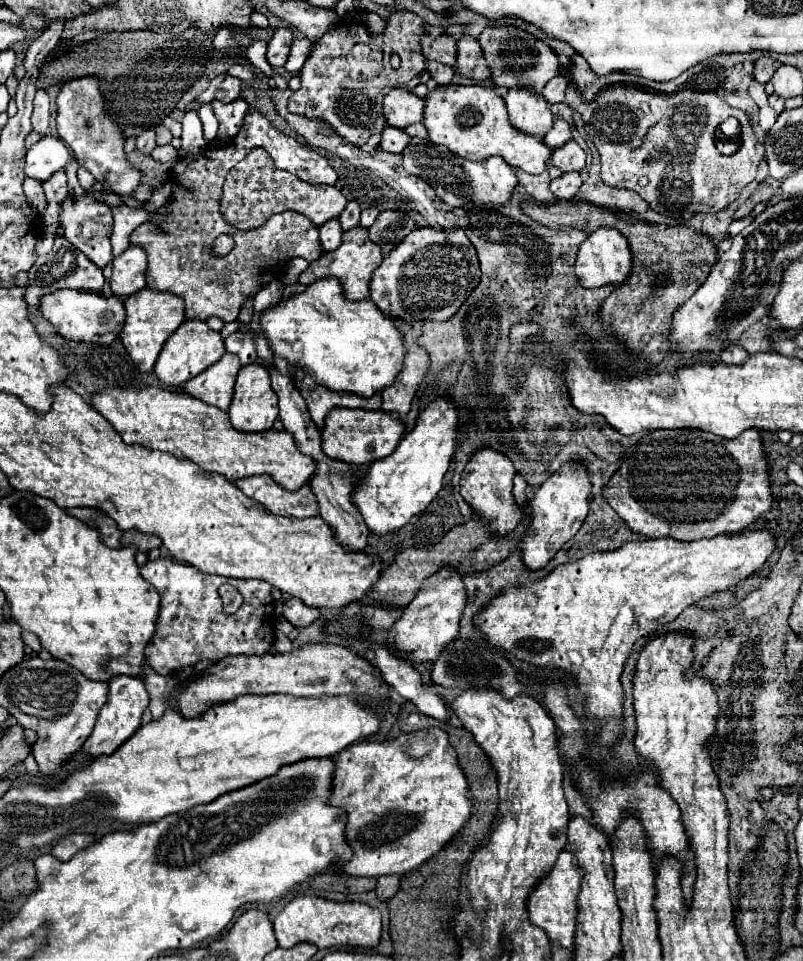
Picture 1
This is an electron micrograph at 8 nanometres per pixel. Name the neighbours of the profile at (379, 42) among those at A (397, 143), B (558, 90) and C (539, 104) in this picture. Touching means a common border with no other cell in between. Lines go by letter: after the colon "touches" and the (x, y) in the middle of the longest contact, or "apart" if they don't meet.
A: touches (379, 135)
B: apart
C: apart

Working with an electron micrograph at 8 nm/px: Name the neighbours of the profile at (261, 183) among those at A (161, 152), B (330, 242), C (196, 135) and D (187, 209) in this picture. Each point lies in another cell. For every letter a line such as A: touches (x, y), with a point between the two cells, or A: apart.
A: apart
B: touches (328, 220)
C: apart
D: touches (275, 213)

